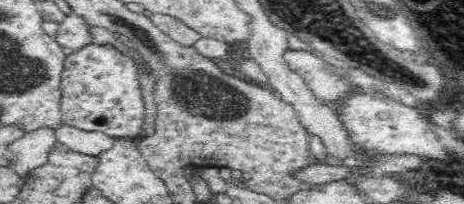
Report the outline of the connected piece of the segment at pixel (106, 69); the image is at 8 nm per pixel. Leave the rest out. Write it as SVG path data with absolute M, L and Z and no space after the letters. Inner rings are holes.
M82 46L65 57L59 88L59 112L64 123L115 139L135 140L141 136L145 109L135 59L112 46Z

